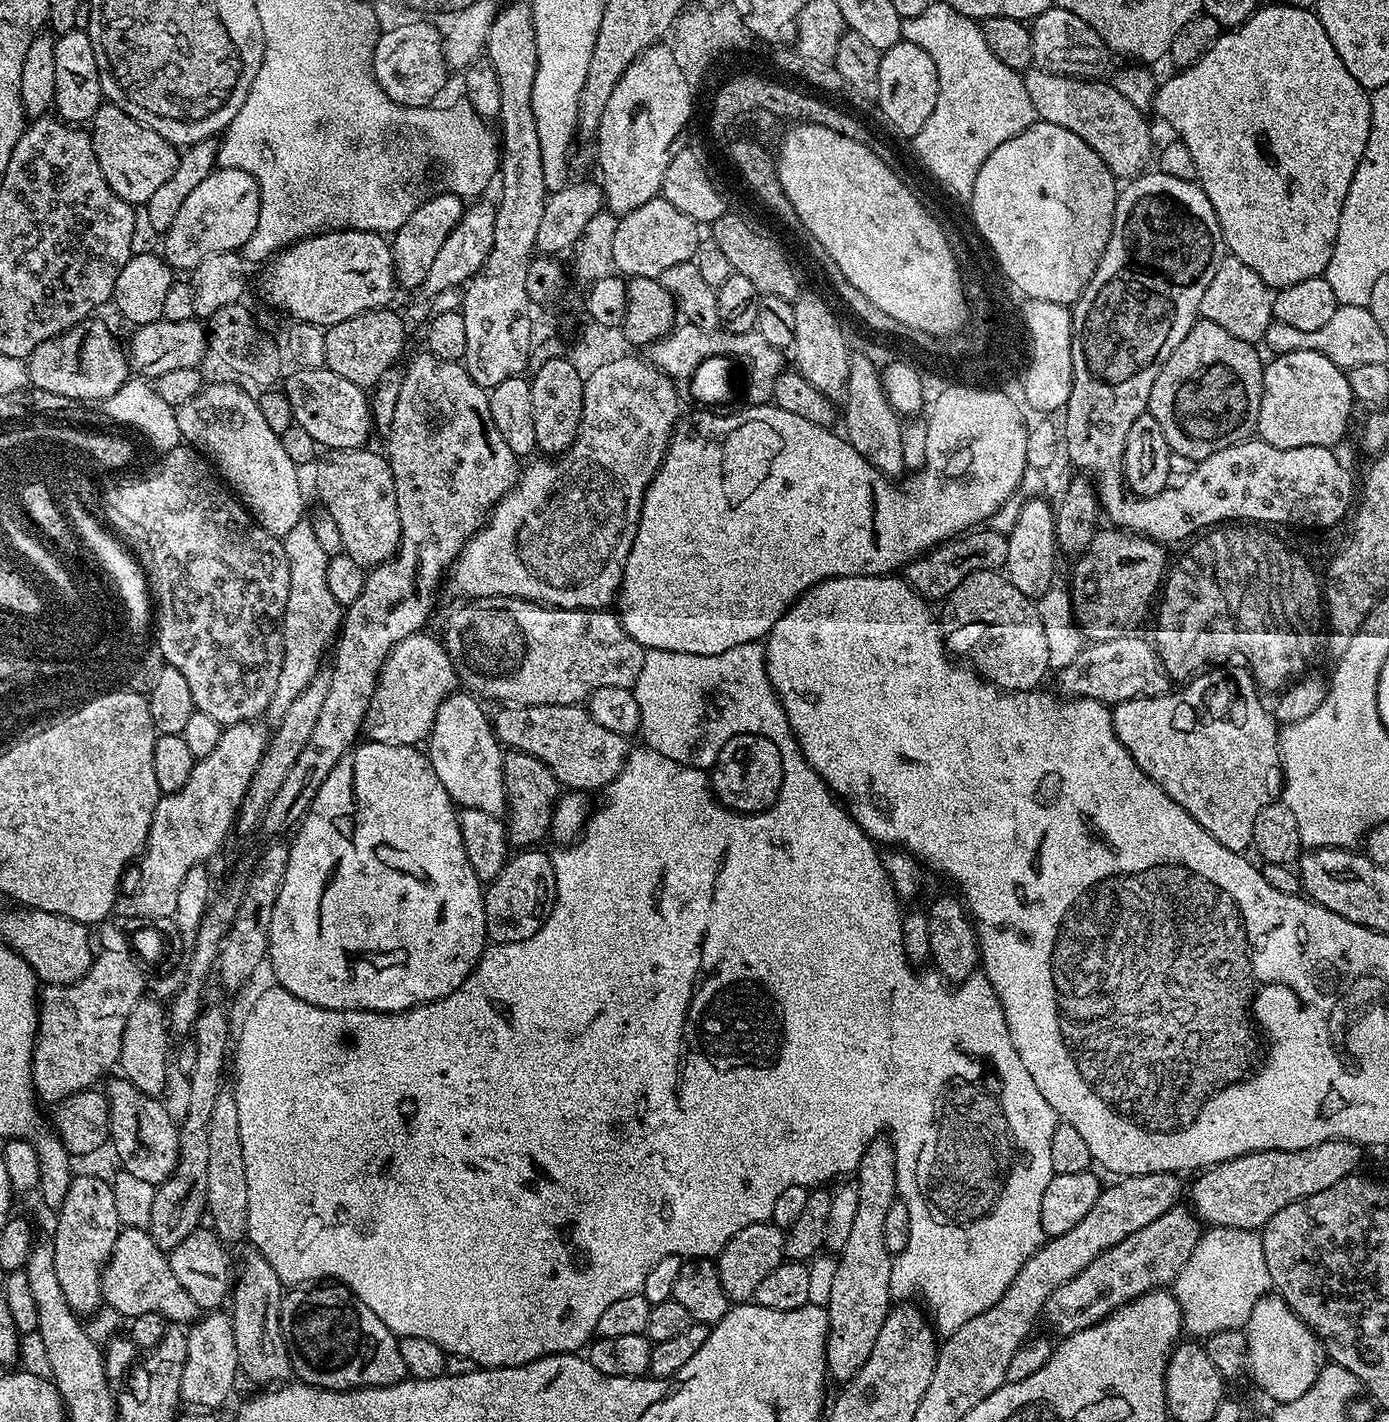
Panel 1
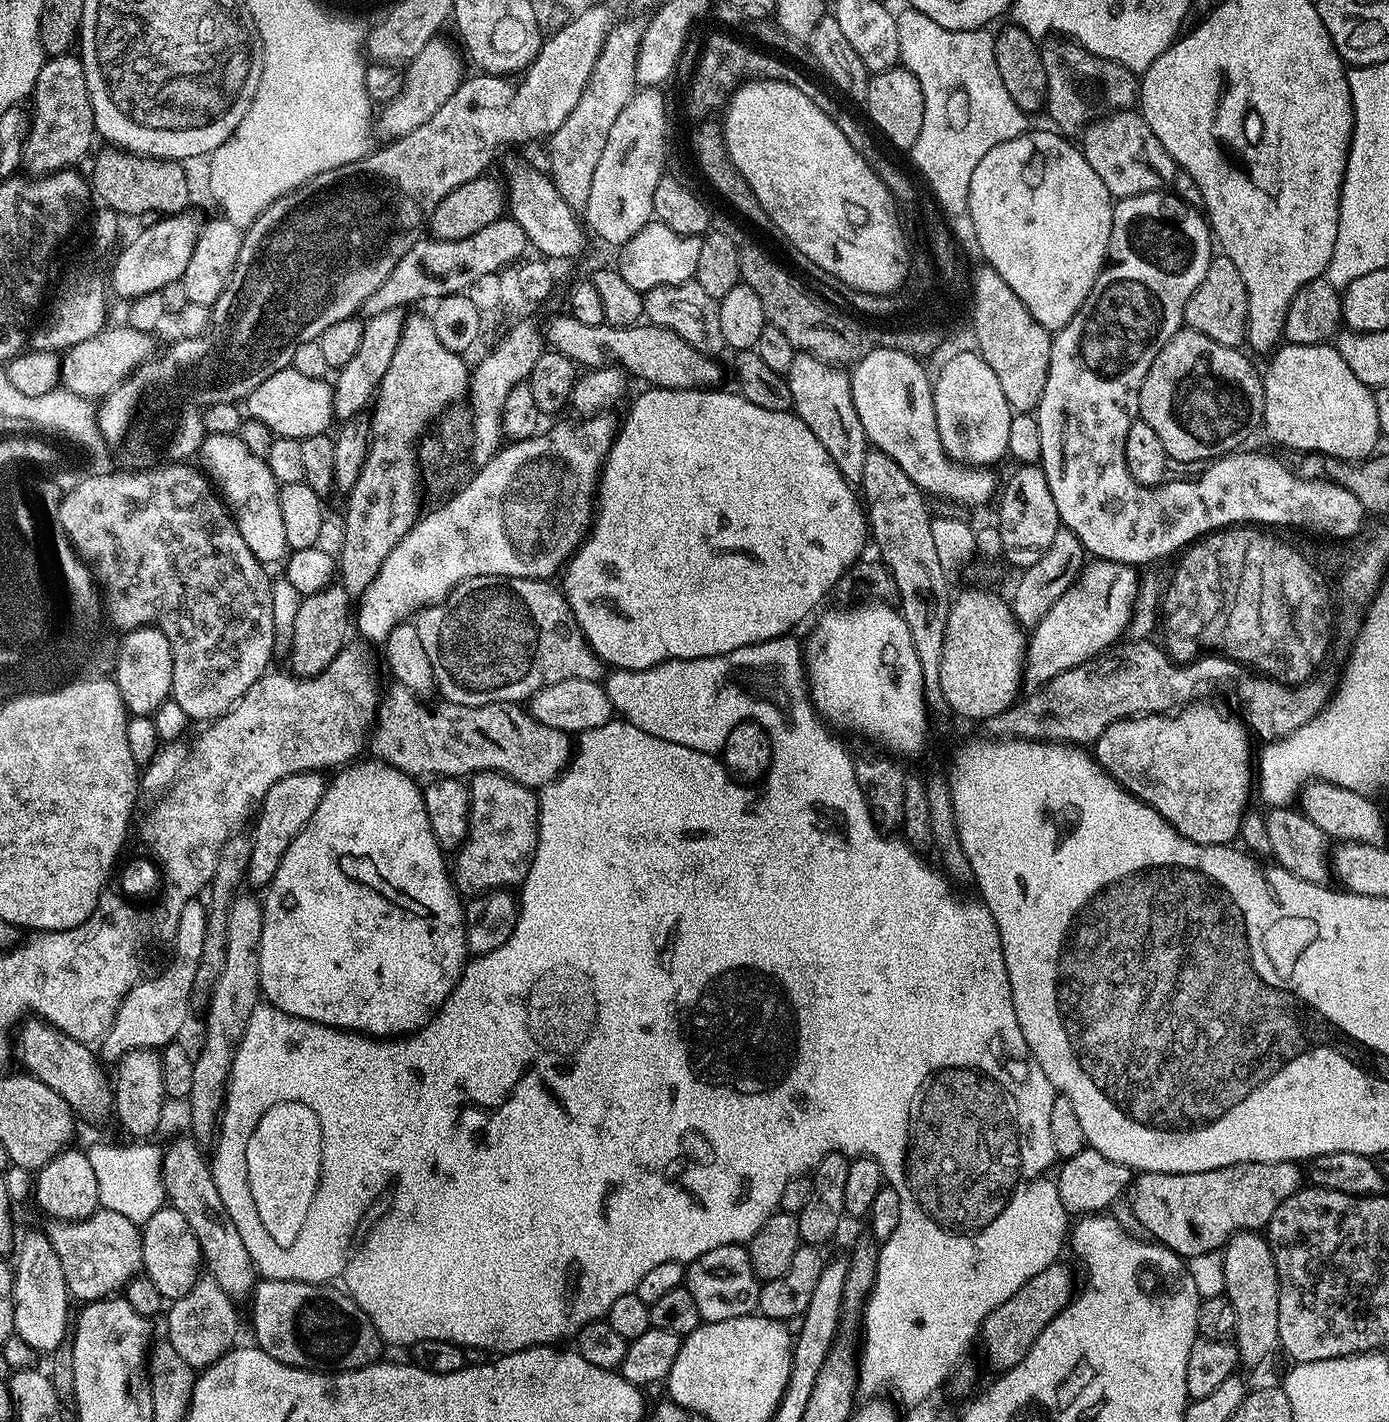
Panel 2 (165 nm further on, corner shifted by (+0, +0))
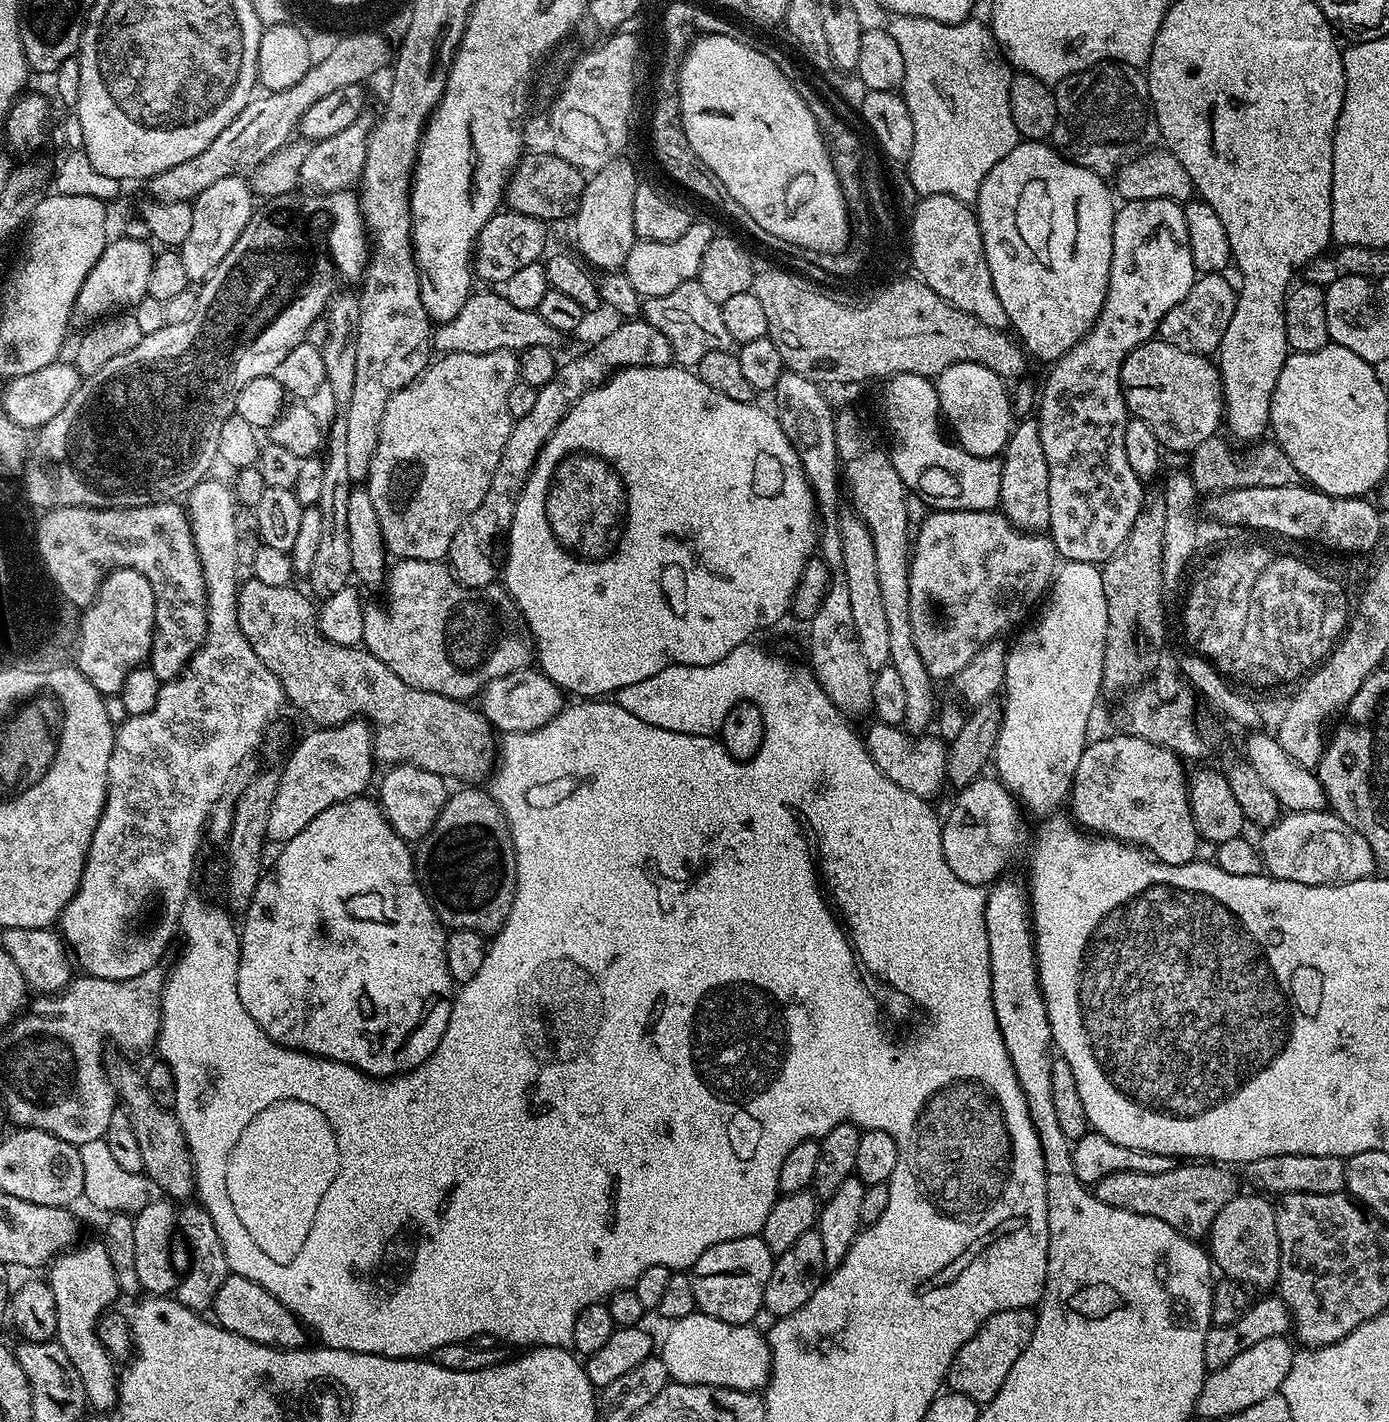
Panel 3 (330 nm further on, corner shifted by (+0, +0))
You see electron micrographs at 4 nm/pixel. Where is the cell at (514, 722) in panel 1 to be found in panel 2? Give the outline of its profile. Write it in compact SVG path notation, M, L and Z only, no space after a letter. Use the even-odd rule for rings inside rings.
M399 682L393 685L385 696L383 693L376 709L374 727L370 732L370 752L372 748L371 755L377 761L405 772L410 777L421 778L431 774L436 778L468 778L477 772L500 772L519 784L539 790L556 779L574 755L574 744L569 733L554 730L554 726L542 726L542 722L535 720L529 711L524 709L523 712L519 703L462 706L439 702L433 708L427 708L417 693Z

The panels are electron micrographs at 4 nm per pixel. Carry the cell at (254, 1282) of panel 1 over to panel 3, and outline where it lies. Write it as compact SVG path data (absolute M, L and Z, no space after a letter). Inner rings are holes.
M116 1060L107 1065L106 1071L110 1083L116 1088L119 1103L128 1113L134 1126L134 1135L138 1137L138 1146L142 1146L143 1175L161 1188L165 1197L176 1202L184 1202L188 1195L196 1192L196 1171L192 1165L192 1155L188 1149L188 1139L182 1134L175 1111L166 1109L150 1094L147 1075L124 1060Z

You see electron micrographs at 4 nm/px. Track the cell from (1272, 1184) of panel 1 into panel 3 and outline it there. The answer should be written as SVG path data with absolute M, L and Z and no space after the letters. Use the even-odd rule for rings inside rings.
M1184 1162L1166 1174L1119 1172L1099 1180L1094 1186L1094 1195L1098 1202L1106 1202L1106 1206L1111 1208L1125 1208L1134 1214L1158 1218L1166 1222L1166 1226L1174 1226L1174 1230L1178 1230L1183 1236L1204 1238L1212 1229L1218 1210L1222 1210L1222 1206L1226 1206L1226 1202L1230 1202L1238 1194L1236 1180L1228 1172L1231 1171L1227 1167L1216 1162Z

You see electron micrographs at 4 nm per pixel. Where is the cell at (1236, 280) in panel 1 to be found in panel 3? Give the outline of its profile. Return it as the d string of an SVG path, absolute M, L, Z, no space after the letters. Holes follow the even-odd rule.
M1204 274L1195 280L1186 298L1175 304L1166 318L1162 318L1159 339L1187 352L1215 353L1222 342L1222 334L1226 334L1226 326L1230 326L1230 318L1234 318L1238 295L1233 281L1231 284L1226 277L1224 274Z

